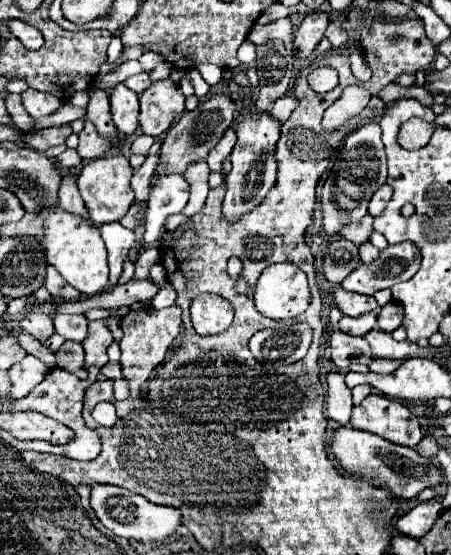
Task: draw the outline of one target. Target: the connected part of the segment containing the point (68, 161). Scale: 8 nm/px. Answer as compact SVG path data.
M67 149L67 151L63 151L63 153L57 157L57 165L59 165L61 169L71 169L71 167L77 167L77 165L81 165L81 163L83 163L83 159L79 157L77 149Z

